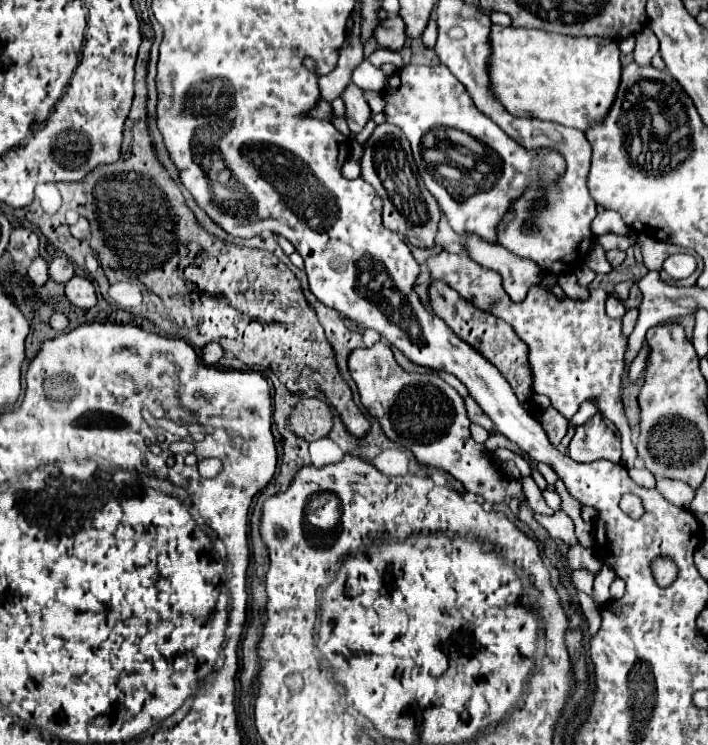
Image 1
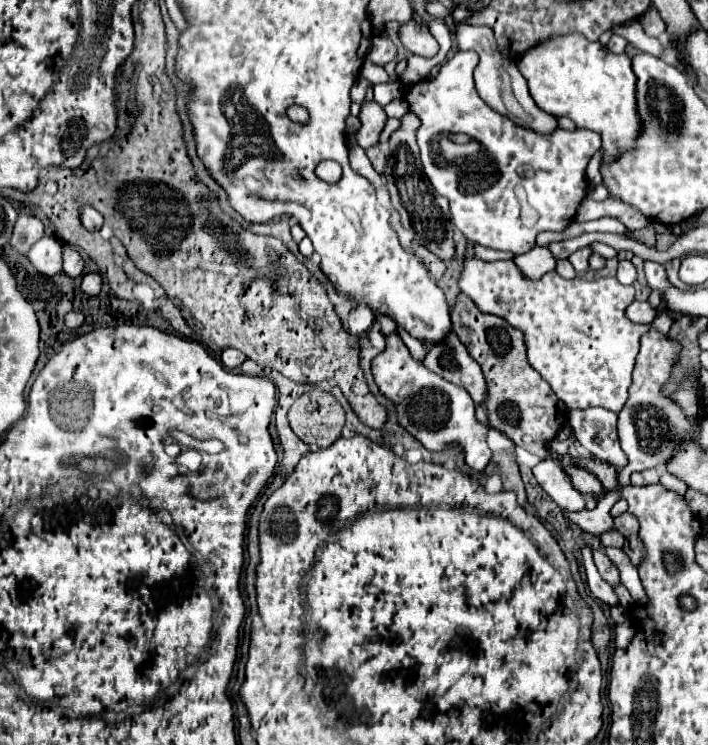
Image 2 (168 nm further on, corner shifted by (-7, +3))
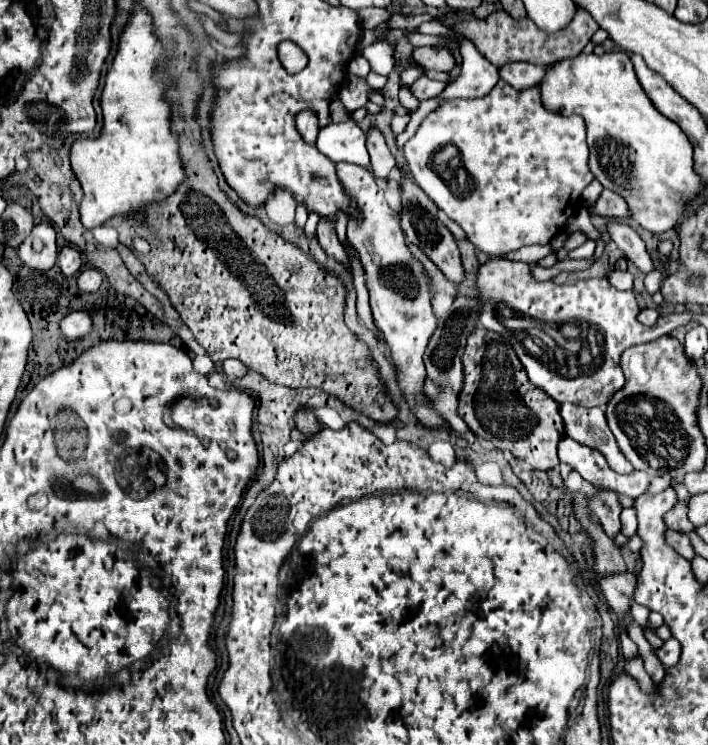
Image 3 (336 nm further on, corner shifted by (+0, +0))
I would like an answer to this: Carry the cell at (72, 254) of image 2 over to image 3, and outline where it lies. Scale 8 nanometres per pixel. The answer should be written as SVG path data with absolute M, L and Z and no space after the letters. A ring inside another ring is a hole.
M62 247L62 251L58 253L58 265L62 269L64 275L74 275L78 273L78 269L82 267L82 255L78 249L74 247Z

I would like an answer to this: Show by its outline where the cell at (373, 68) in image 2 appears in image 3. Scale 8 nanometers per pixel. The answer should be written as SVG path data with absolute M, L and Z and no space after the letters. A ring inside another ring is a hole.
M378 41L366 47L362 55L370 61L372 71L380 75L388 75L396 65L396 47L390 41Z

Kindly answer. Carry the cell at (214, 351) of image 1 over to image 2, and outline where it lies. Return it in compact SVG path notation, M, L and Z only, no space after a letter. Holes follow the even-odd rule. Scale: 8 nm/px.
M227 348L221 352L221 362L225 368L239 368L243 364L243 360L245 360L245 356L237 348Z

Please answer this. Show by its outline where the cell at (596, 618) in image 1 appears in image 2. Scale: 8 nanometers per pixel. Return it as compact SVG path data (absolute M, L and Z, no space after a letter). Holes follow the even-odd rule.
M625 620L623 624L617 624L613 628L613 634L615 634L615 644L619 648L627 648L627 644L631 642L633 634L635 634L635 628L633 628L633 622L631 620Z

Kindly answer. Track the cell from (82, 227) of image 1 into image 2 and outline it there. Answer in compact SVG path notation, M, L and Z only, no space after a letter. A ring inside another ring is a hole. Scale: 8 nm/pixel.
M85 206L85 208L81 210L81 224L83 224L87 230L95 232L95 230L101 228L101 224L103 224L103 216L101 216L95 208Z

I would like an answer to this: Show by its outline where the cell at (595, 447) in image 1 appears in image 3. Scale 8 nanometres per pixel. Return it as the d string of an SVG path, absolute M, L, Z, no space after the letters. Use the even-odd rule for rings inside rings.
M564 403L560 405L560 415L564 417L568 437L604 453L608 465L616 473L634 471L632 463L628 463L624 453L620 453L620 447L616 445L616 439L612 437L612 431L608 429L602 407L584 409L572 403Z

